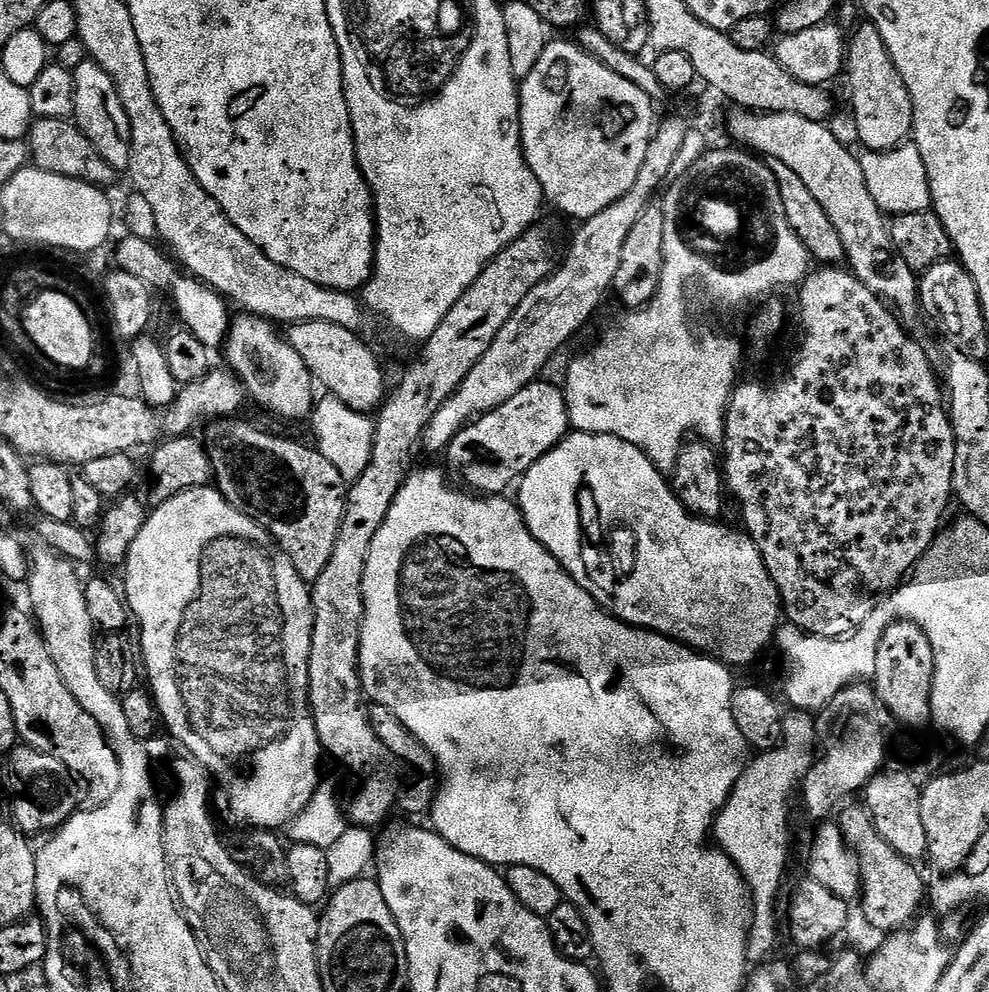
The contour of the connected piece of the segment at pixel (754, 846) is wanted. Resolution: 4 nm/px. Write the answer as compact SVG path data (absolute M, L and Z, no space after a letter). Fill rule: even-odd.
M788 710L783 713L780 743L749 759L714 825L715 843L732 860L752 897L752 924L747 940L750 964L767 961L776 944L776 900L780 896L784 871L788 868L788 847L792 844L788 803L795 792L797 795L805 774L814 763L814 756L800 749L800 724L808 724L811 720L813 723L811 712Z

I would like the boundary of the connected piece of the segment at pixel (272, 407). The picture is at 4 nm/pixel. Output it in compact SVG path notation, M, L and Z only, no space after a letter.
M240 314L228 325L228 335L222 352L228 355L227 367L244 384L244 391L249 397L252 396L268 412L281 416L284 420L307 421L314 409L312 400L312 388L314 389L314 377L306 362L302 360L302 354L294 350L294 346L288 341L287 335L273 321L264 320L261 316Z

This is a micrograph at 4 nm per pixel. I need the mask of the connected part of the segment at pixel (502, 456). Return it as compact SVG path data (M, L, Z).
M537 378L522 390L518 390L518 394L510 398L510 402L502 402L502 406L498 406L493 412L485 412L484 415L476 417L472 423L465 426L448 443L446 468L453 477L456 475L461 480L459 483L465 489L473 493L504 494L507 493L506 490L511 484L513 487L520 477L530 470L530 466L534 466L534 462L538 462L538 458L542 458L547 452L557 448L569 432L568 407L563 387L559 383L547 384L544 378Z

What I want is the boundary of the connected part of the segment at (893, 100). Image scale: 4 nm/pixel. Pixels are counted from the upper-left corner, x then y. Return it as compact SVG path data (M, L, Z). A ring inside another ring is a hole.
M869 20L863 23L853 38L851 35L846 57L846 77L852 98L852 116L856 119L856 136L868 152L889 152L899 148L913 135L913 100L878 28Z

